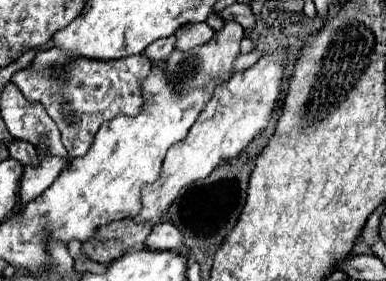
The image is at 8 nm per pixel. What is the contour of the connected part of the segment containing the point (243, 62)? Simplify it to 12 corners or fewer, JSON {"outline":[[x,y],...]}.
{"outline":[[255,49],[249,55],[239,55],[235,73],[251,67],[263,54]]}

